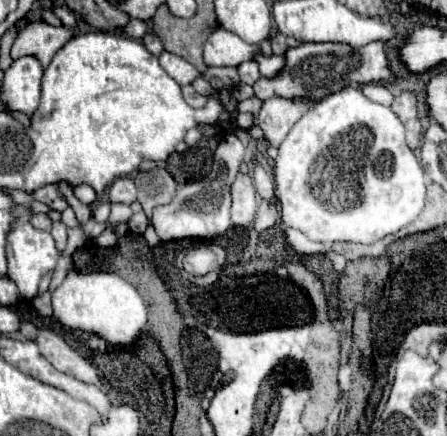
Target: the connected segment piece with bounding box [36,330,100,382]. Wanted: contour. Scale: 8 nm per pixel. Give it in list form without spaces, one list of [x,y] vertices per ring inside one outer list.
[[[40,330],[38,334],[38,346],[42,356],[60,372],[70,374],[74,378],[80,378],[82,382],[100,382],[94,366],[82,358],[74,348],[70,348],[56,332],[52,330]]]

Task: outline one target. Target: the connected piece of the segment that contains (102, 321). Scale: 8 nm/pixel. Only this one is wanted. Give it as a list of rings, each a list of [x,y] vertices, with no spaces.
[[[68,272],[64,282],[52,292],[52,308],[54,316],[64,326],[96,334],[114,346],[130,346],[148,320],[146,302],[140,298],[136,288],[112,272]]]

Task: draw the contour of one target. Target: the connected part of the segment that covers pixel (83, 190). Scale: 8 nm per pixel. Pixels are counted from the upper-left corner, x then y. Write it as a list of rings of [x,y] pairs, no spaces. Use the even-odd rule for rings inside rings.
[[[78,184],[74,186],[74,196],[84,202],[84,204],[92,204],[96,200],[96,192],[88,186],[88,184]]]

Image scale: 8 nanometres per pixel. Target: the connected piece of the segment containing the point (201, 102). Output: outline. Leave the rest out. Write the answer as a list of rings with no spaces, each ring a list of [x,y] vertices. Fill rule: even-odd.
[[[184,86],[184,88],[182,88],[182,94],[184,94],[184,100],[186,100],[192,108],[204,108],[206,102],[208,102],[208,96],[198,94],[192,86]]]

